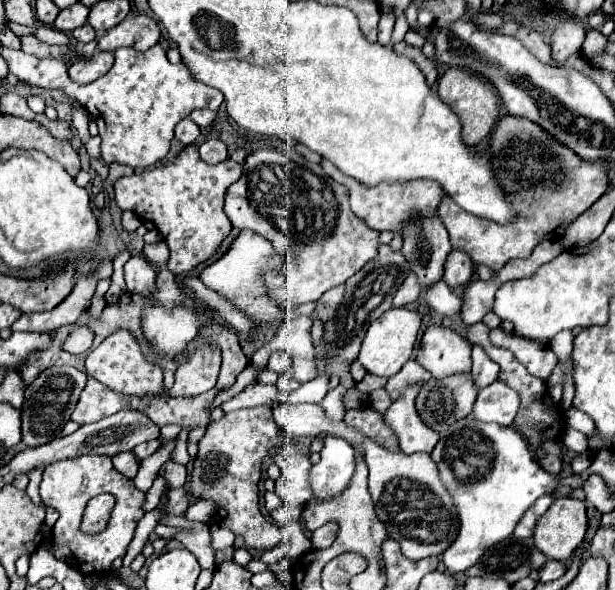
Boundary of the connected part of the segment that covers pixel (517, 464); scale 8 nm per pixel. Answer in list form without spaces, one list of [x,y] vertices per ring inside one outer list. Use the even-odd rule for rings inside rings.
[[[473,414],[457,420],[445,434],[441,434],[431,458],[439,466],[441,480],[453,494],[461,518],[459,536],[443,554],[443,564],[449,574],[465,572],[483,556],[489,546],[509,538],[521,516],[535,504],[535,500],[551,494],[561,484],[561,476],[541,470],[527,440],[515,428],[479,422],[473,418]],[[455,456],[493,456],[493,466],[483,482],[465,482],[459,480],[451,468]]]

